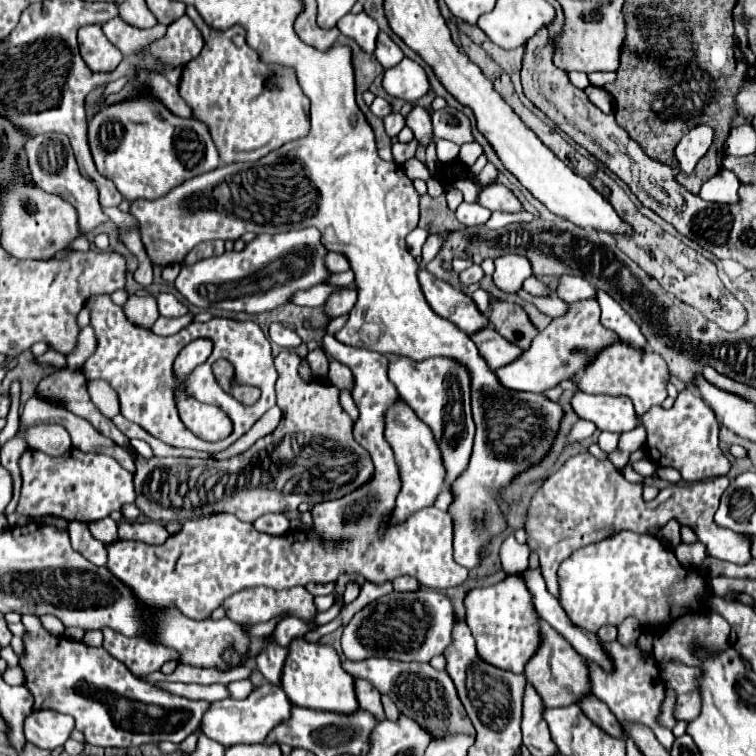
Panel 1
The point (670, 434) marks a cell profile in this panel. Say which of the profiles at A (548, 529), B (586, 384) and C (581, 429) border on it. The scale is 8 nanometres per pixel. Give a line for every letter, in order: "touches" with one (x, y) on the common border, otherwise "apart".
A: touches (704, 479)
B: touches (648, 410)
C: apart

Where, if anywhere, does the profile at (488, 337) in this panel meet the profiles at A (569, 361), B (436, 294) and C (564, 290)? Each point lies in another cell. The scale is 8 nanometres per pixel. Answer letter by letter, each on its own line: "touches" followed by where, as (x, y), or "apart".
A: touches (509, 362)
B: touches (478, 329)
C: apart

